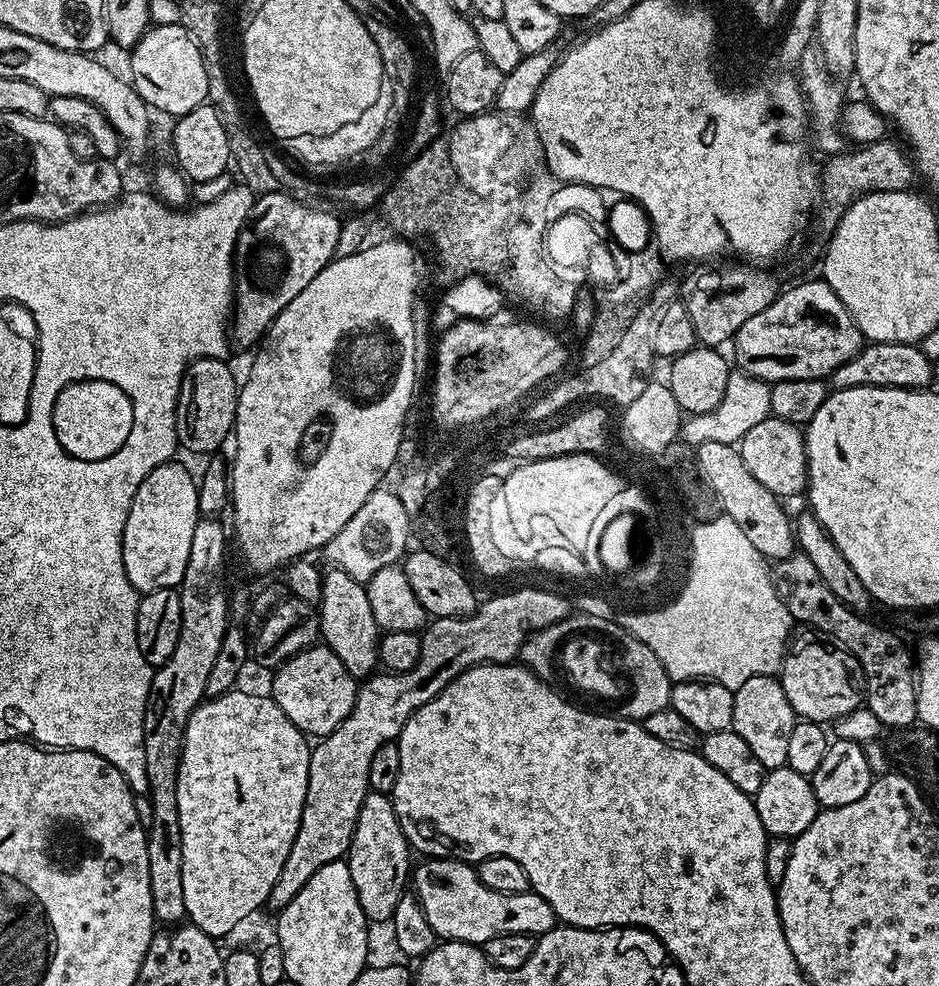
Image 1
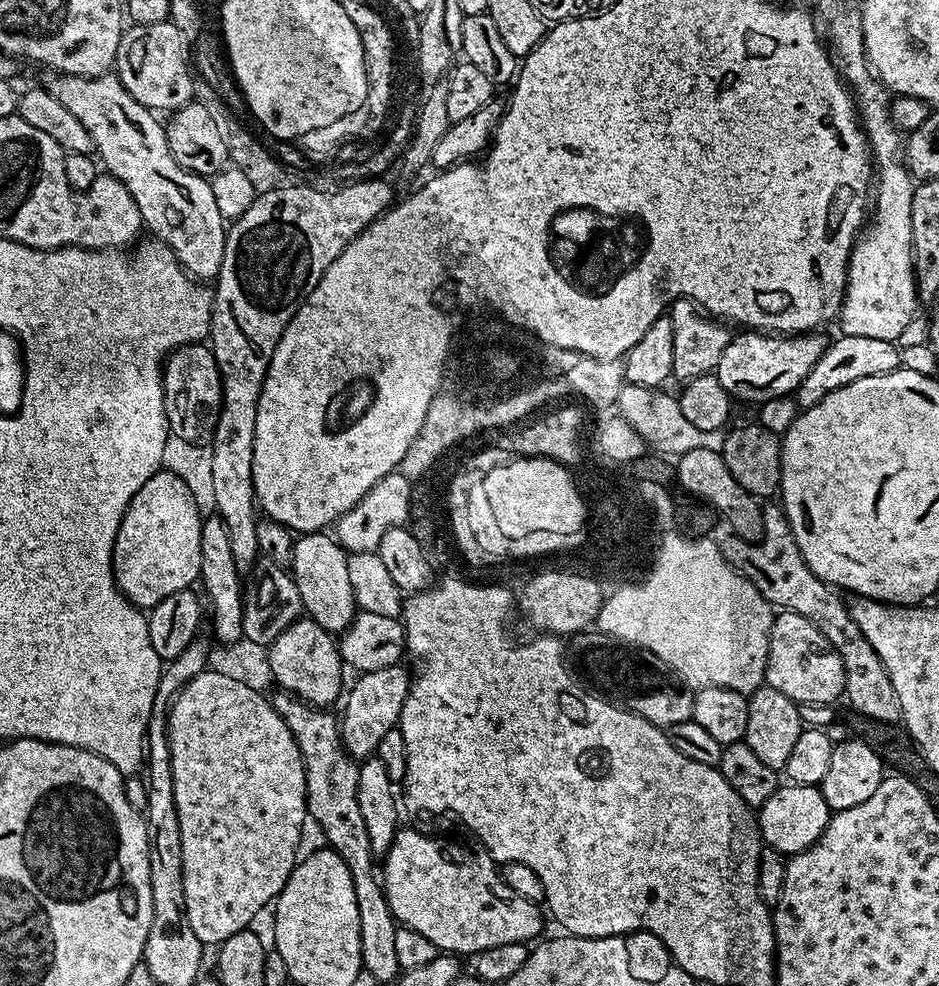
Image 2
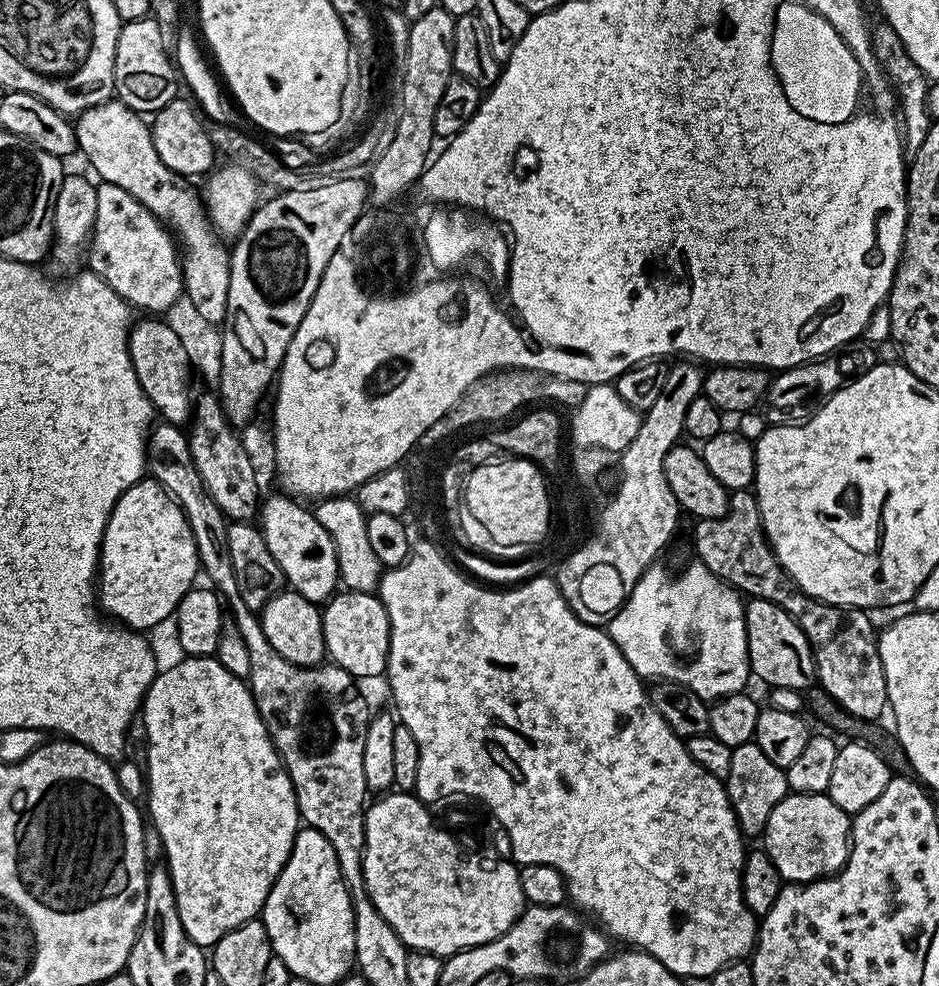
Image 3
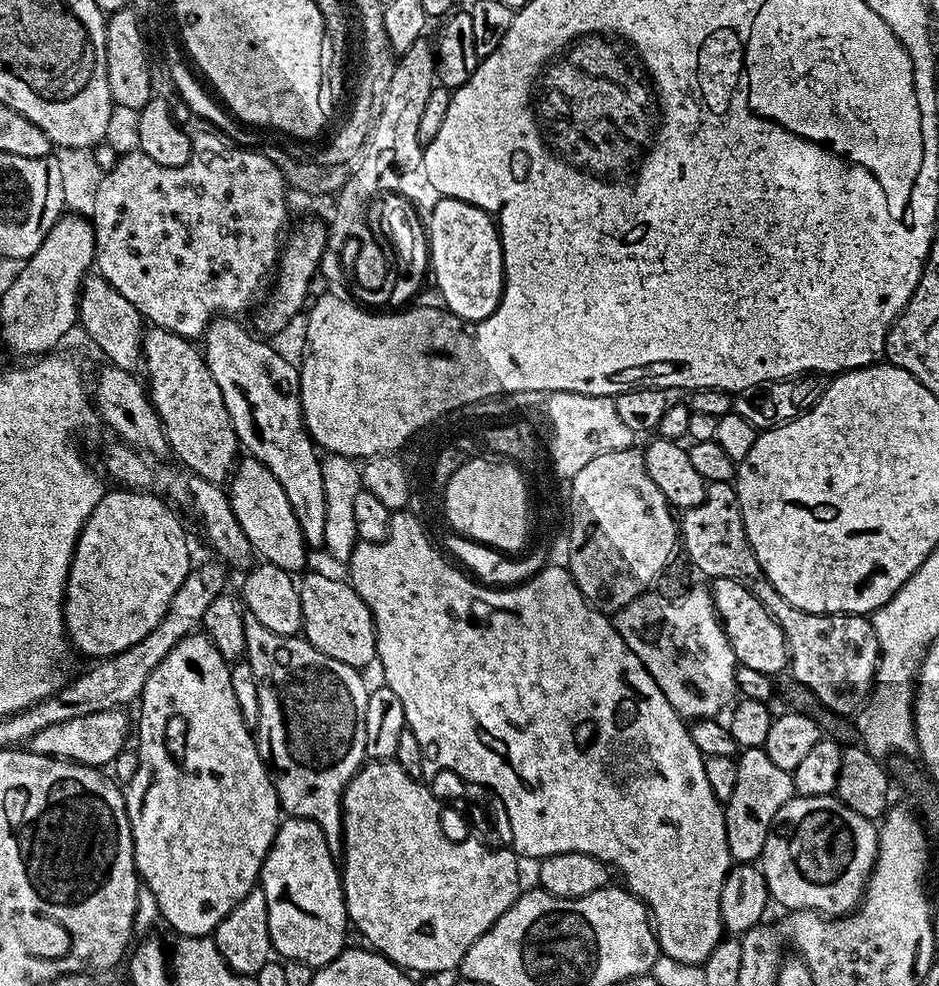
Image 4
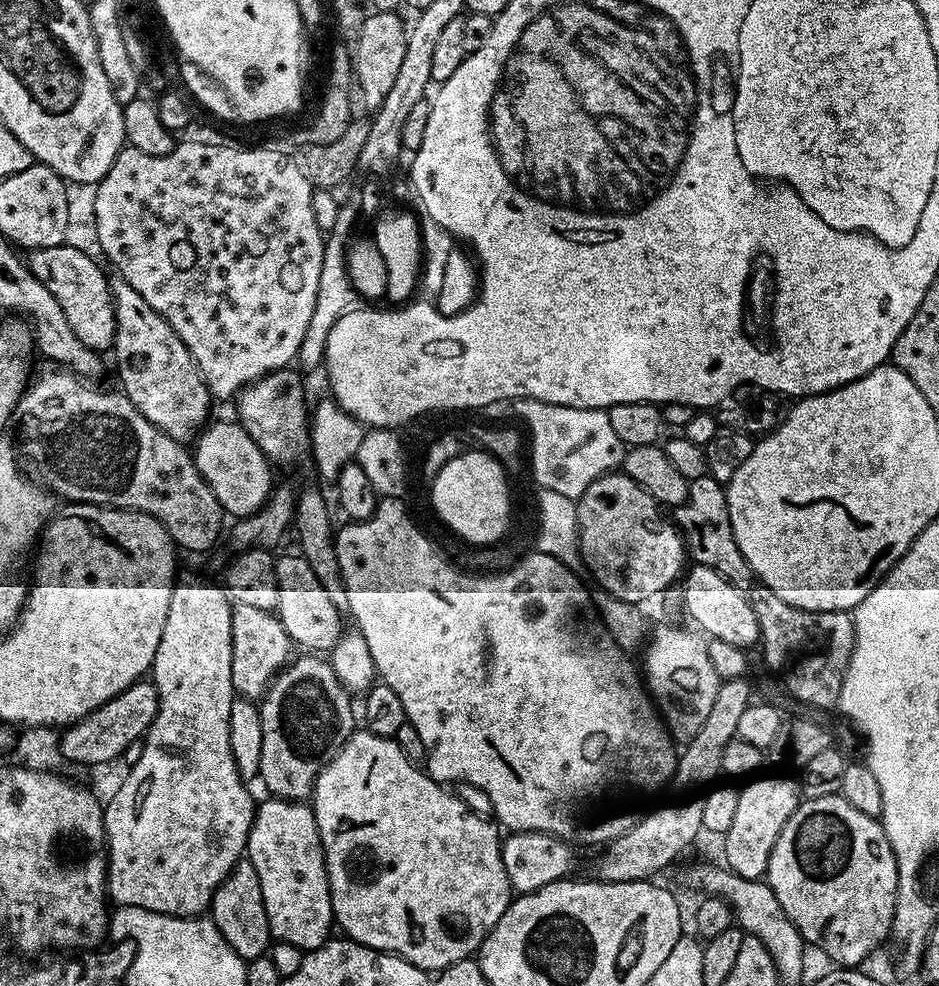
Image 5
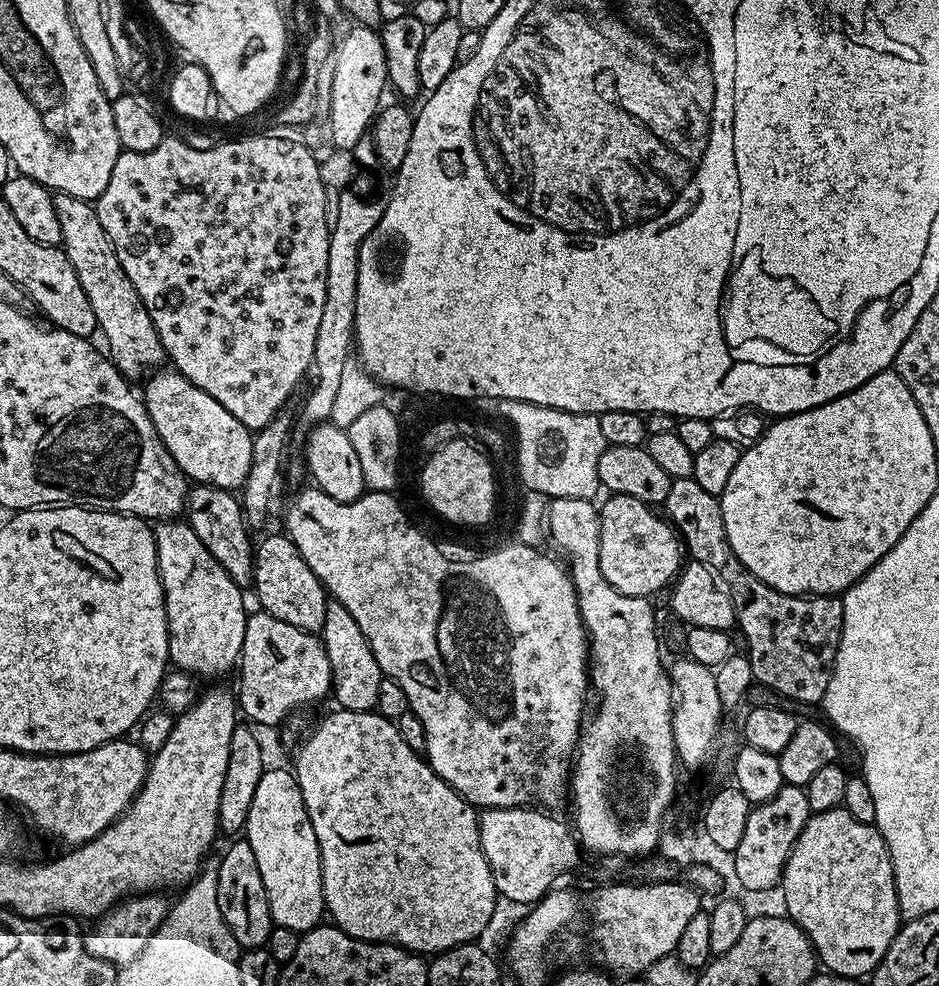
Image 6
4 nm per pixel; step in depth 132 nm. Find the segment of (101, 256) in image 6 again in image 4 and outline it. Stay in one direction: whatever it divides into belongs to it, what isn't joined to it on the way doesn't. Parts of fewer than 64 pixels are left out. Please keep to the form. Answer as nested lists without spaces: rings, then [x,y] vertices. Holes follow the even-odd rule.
[[[149,327],[142,349],[142,368],[148,371],[146,387],[158,410],[171,455],[176,455],[192,475],[223,485],[231,477],[242,449],[234,422],[230,422],[230,410],[222,402],[222,390],[218,390],[218,382],[214,382],[214,374],[206,366],[203,351],[192,344],[189,337]]]

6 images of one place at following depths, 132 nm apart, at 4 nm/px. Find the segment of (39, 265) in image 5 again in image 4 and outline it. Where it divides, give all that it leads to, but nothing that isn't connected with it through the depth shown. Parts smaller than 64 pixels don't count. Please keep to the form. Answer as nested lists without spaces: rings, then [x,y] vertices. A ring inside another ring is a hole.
[[[88,274],[84,277],[83,284],[80,287],[80,310],[78,313],[78,324],[84,332],[100,347],[100,352],[105,357],[107,363],[118,366],[127,372],[136,372],[142,364],[142,349],[144,346],[144,334],[146,331],[146,321],[140,312],[131,302],[126,302],[110,282],[106,282],[104,277],[99,274]]]

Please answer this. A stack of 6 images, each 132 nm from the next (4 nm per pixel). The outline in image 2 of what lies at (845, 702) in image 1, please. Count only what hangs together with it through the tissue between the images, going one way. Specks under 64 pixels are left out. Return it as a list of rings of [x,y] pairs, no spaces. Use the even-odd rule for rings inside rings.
[[[780,610],[775,613],[772,633],[768,639],[764,678],[767,687],[786,694],[786,698],[793,700],[797,706],[806,702],[835,705],[836,699],[844,696],[842,658],[818,630],[818,626],[797,612]]]

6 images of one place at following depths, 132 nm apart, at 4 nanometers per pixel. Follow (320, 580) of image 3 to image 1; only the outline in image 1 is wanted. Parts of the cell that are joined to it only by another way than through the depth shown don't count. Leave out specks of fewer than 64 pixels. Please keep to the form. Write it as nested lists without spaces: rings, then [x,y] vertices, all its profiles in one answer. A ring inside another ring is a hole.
[[[329,567],[323,577],[322,598],[318,605],[323,643],[334,650],[338,658],[342,658],[352,676],[367,678],[378,668],[378,629],[374,622],[374,610],[370,610],[368,589],[361,581],[350,578],[350,574],[341,568]]]

